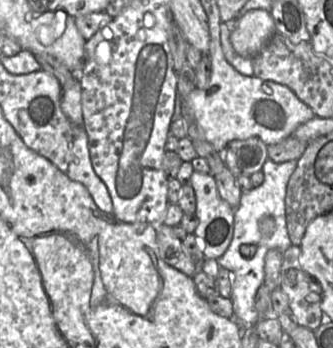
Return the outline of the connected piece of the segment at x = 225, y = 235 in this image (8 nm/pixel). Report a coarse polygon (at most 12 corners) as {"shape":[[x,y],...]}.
{"shape":[[194,171],[194,234],[206,259],[227,250],[234,210],[214,176]]}

